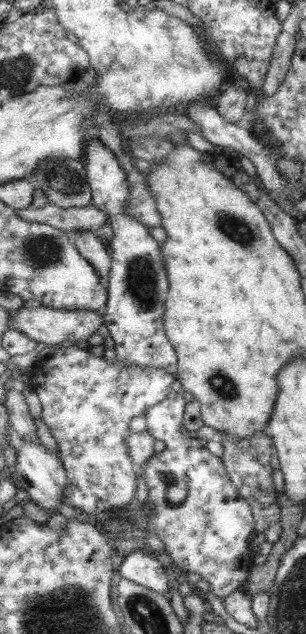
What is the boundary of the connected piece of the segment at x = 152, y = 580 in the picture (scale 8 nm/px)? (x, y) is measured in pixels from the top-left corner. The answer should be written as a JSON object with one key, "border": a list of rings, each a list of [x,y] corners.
{"border":[[[136,549],[126,555],[120,565],[119,574],[129,581],[169,597],[172,577],[165,571],[165,567],[157,560],[156,554],[148,554],[146,551]]]}

